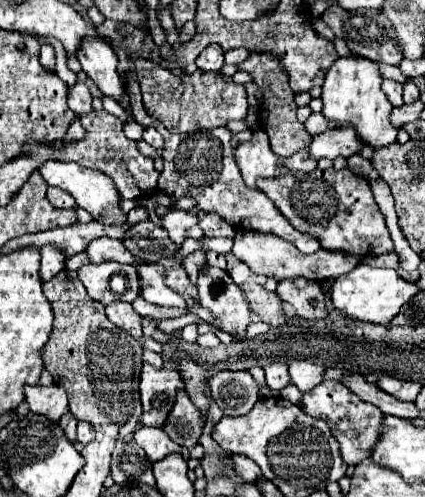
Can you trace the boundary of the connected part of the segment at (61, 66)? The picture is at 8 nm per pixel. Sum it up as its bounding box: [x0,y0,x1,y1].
[38,37,77,87]

